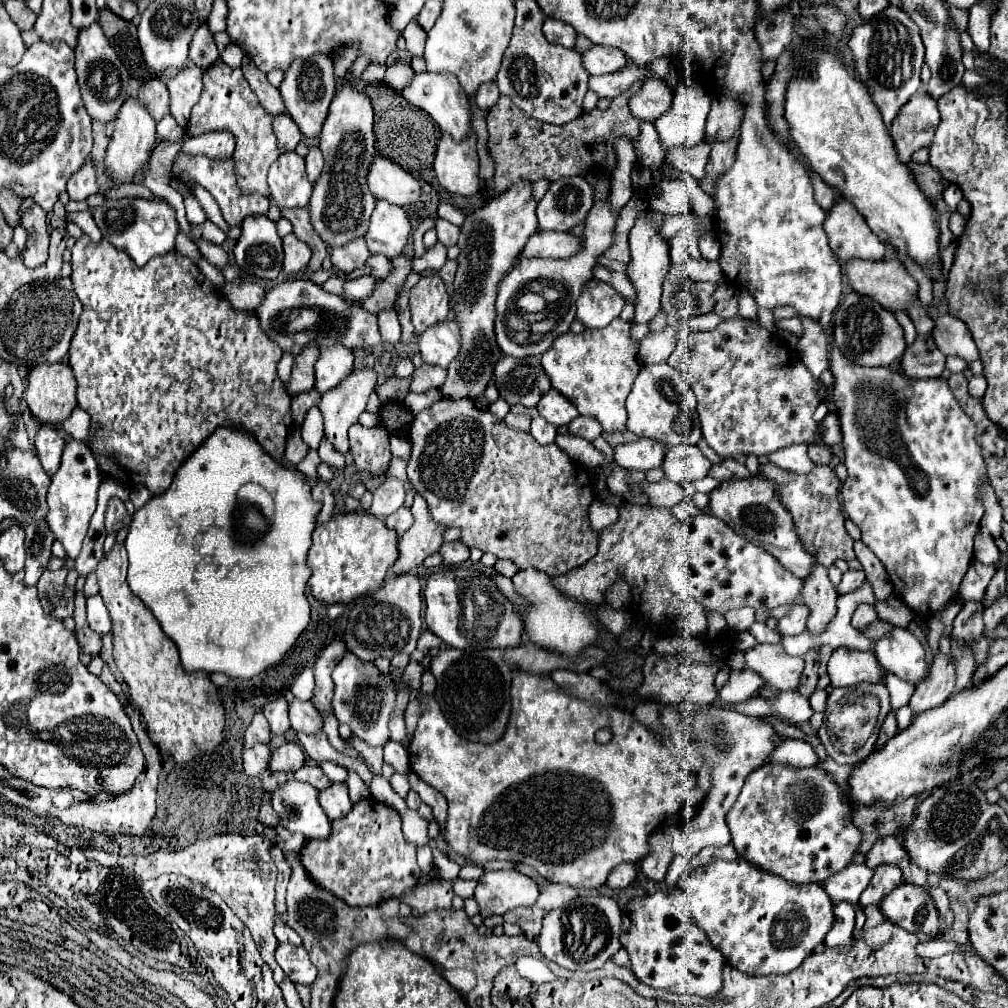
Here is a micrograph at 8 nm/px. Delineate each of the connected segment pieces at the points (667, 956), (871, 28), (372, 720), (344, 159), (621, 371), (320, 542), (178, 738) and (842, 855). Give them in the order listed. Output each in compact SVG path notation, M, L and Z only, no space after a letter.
M692 870L686 872L678 884L666 884L667 887L654 892L652 896L631 900L628 911L627 907L623 911L620 942L626 948L632 962L632 972L640 982L680 996L714 996L722 986L724 956L698 928L698 922L694 920L686 902L682 886L690 872Z
M890 6L854 28L848 46L854 54L856 76L868 86L886 126L890 126L898 110L922 88L920 66L924 62L924 44L918 26L904 12Z
M346 652L346 656L334 668L332 680L334 680L332 712L336 714L338 722L348 724L354 736L364 738L372 746L384 746L384 742L390 738L388 718L396 702L396 694L392 692L392 678L380 674L372 662L360 662L354 654Z
M346 82L330 104L328 118L320 134L320 150L324 154L324 170L314 184L312 198L308 202L310 224L322 242L332 246L346 246L352 238L360 238L368 230L376 198L368 190L368 170L372 166L374 132L372 132L372 106L366 94L360 94L350 82Z
M616 318L602 330L584 330L582 334L566 332L542 356L542 366L552 388L568 398L578 414L594 416L604 432L624 432L628 424L624 402L642 368L640 342L632 338L632 326L632 322Z
M360 510L338 514L312 534L312 548L306 560L306 566L312 570L310 590L324 604L350 604L384 584L386 572L394 566L398 554L398 536L384 520Z
M124 542L114 544L110 552L104 554L104 558L98 564L96 576L100 586L100 596L104 598L104 604L108 606L110 618L112 618L112 644L114 644L114 660L118 670L122 672L124 682L128 684L128 694L134 702L134 706L140 710L140 714L146 720L148 736L150 740L166 754L170 754L176 764L184 766L184 762L190 762L196 756L202 756L204 752L212 752L222 742L222 730L224 730L224 710L218 698L218 690L208 674L204 672L192 672L188 674L178 658L178 650L174 642L162 632L160 624L152 614L148 614L148 608L142 604L142 600L130 590L126 582L128 572L128 558L124 550Z
M768 764L748 774L740 796L726 816L734 850L746 862L804 886L824 882L852 864L862 844L860 828L852 824L852 806L834 778L820 766L794 770L788 764Z

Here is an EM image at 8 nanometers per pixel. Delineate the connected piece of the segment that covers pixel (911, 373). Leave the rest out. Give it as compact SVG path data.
M916 338L904 352L902 370L908 378L938 378L944 370L944 362L946 356L940 354L932 338Z

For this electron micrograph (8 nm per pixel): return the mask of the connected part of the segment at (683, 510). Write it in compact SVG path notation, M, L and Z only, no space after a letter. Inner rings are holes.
M686 498L682 504L676 504L676 506L672 508L672 516L674 516L676 520L680 520L680 522L684 522L684 520L696 516L696 514L700 514L700 510L698 510L698 506L694 504L692 498Z

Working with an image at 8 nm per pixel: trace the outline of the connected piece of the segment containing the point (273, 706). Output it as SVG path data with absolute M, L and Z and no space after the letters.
M278 698L274 702L270 702L264 708L264 716L270 724L270 730L274 734L286 736L286 732L290 730L290 716L288 716L288 702L284 698Z

